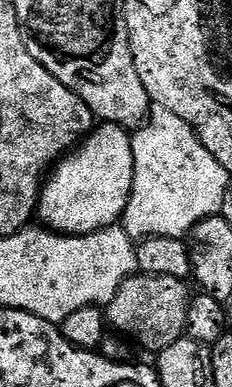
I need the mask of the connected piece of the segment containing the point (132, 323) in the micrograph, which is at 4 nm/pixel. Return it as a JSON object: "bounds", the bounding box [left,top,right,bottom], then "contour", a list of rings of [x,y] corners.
{"bounds":[106,273,194,353],"contour":[[[133,273],[128,280],[118,289],[118,293],[112,299],[107,308],[106,315],[111,326],[120,331],[129,331],[136,335],[136,339],[148,351],[159,353],[165,351],[170,345],[177,343],[179,339],[185,338],[188,329],[188,318],[192,308],[194,291],[188,288],[189,284],[178,277],[168,277],[166,275],[145,275],[143,273]]]}

